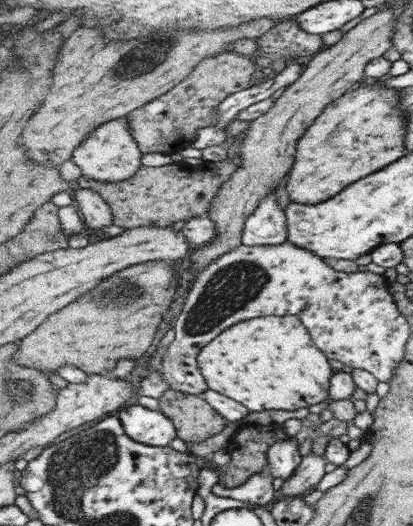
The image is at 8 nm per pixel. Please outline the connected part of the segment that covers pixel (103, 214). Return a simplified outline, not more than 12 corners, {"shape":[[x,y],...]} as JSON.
{"shape":[[91,188],[74,195],[91,230],[114,225],[113,208]]}

